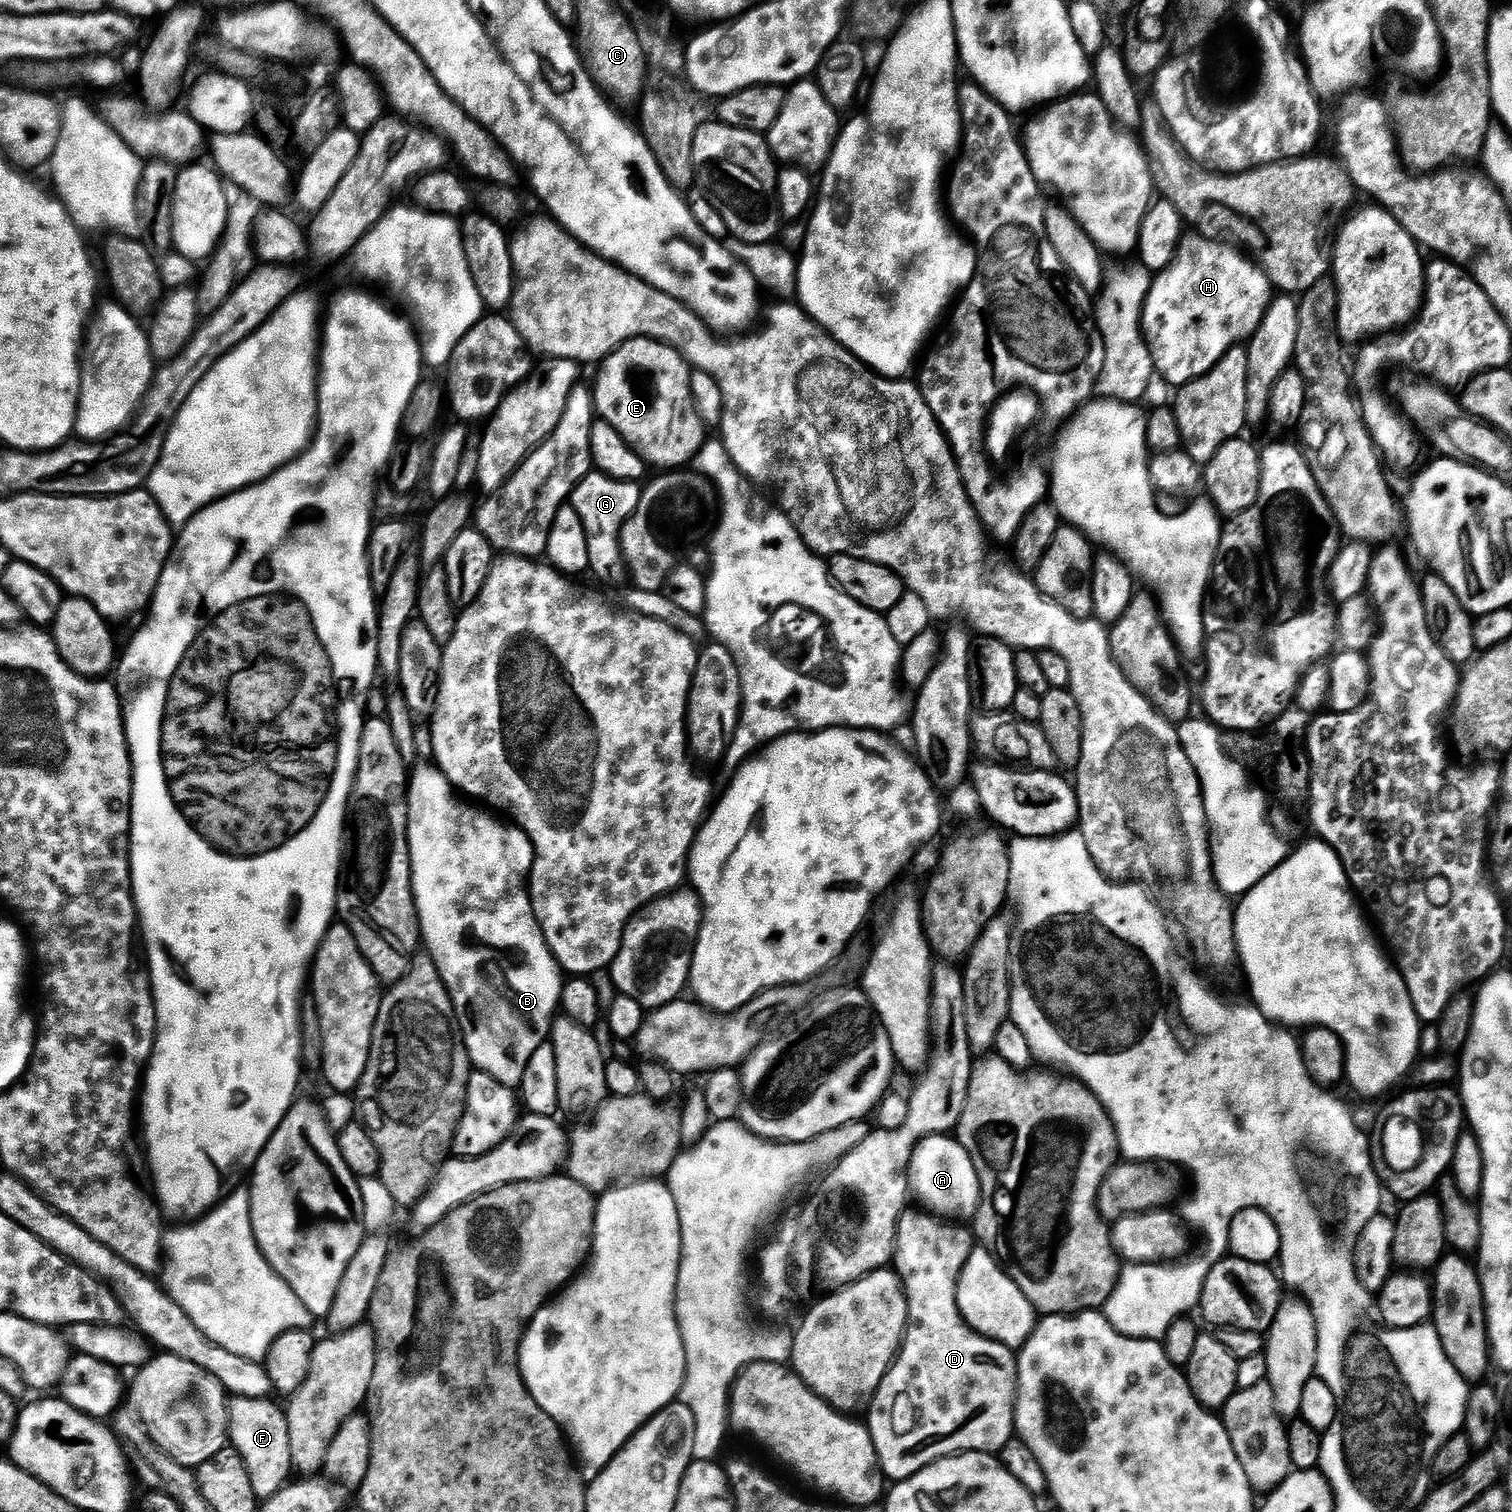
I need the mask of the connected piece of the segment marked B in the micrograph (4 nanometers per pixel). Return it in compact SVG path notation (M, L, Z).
M420 762L415 765L417 768L411 773L408 790L412 893L418 897L416 909L422 917L422 936L425 941L434 939L437 928L444 941L437 946L435 955L460 956L457 960L442 960L441 957L436 960L436 969L453 989L468 992L471 988L484 987L484 1012L474 1013L472 1024L460 1025L473 1069L490 1074L490 1078L503 1084L519 1086L534 1050L549 1039L566 979L532 909L530 877L536 851L523 828L483 812L488 811L483 807L475 808L450 783L447 775L432 764Z

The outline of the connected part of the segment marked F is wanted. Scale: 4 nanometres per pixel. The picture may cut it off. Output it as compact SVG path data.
M232 1396L228 1401L228 1438L231 1447L246 1462L246 1470L250 1474L250 1482L254 1486L254 1494L257 1501L269 1500L274 1494L278 1494L285 1484L289 1483L293 1475L292 1455L290 1454L290 1430L288 1418L283 1407L280 1408L272 1401L272 1398L262 1396Z

